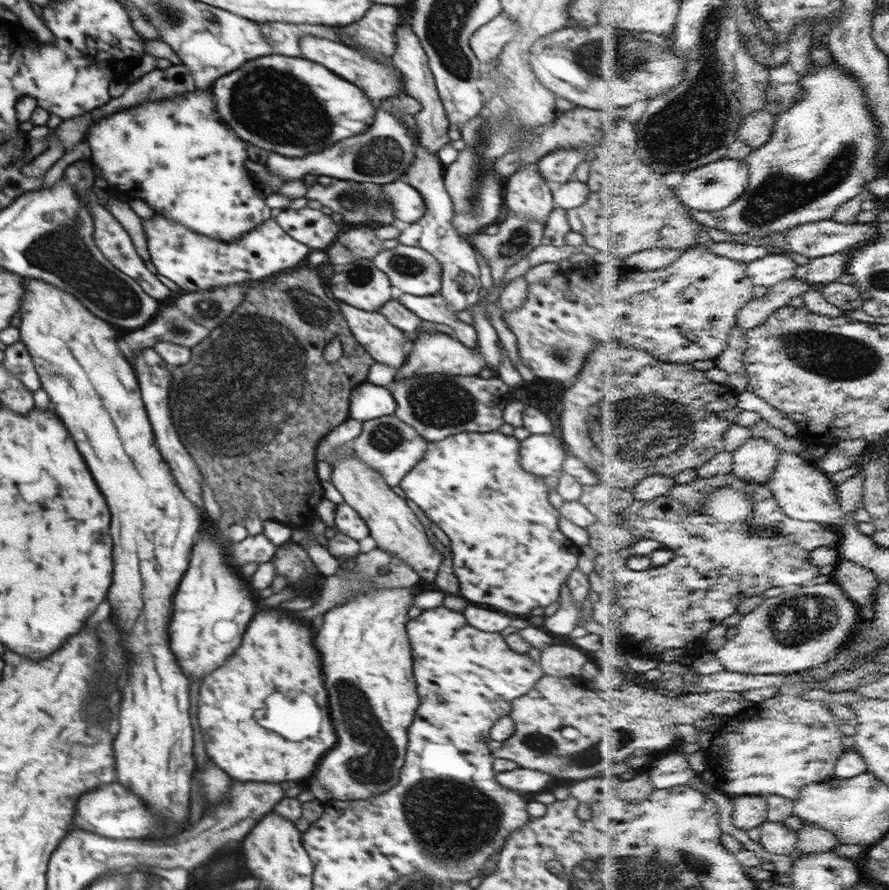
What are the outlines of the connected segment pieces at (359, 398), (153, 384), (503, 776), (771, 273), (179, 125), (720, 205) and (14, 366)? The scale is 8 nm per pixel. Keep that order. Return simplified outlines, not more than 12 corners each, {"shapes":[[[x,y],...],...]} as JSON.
{"shapes":[[[365,381],[351,392],[349,418],[364,423],[392,415],[390,387]],[[153,349],[134,370],[156,447],[205,513],[203,474],[172,423],[169,364]],[[518,767],[496,773],[510,790],[532,794],[553,778],[541,770]],[[772,253],[749,264],[756,286],[768,289],[797,276],[801,266]],[[211,88],[95,122],[109,190],[230,242],[270,219]],[[722,159],[664,174],[691,210],[736,205],[751,185],[748,160]],[[22,341],[3,351],[3,365],[31,391],[41,388]]]}

